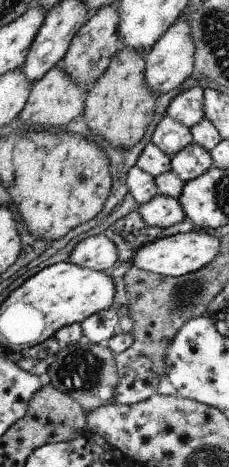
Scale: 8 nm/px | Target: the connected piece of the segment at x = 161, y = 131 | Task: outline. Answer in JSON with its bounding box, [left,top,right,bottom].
[150,115,192,157]

